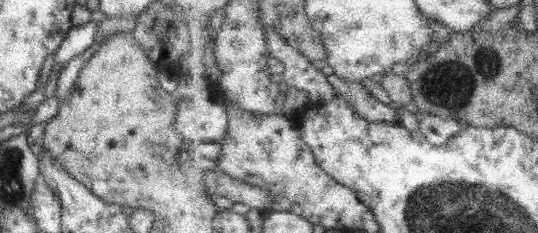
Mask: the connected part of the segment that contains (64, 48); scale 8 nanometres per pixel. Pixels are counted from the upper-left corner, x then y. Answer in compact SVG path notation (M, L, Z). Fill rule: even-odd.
M90 20L85 24L72 27L53 52L52 69L64 67L74 56L82 54L92 44L96 29L97 23L92 23Z

